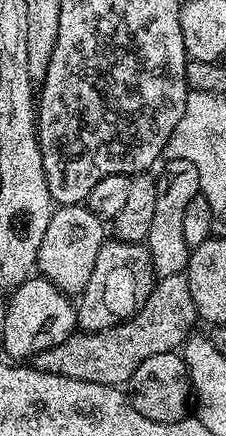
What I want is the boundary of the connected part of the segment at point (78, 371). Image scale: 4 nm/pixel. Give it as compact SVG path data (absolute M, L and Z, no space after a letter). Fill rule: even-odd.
M188 274L163 277L154 282L153 292L132 319L103 331L74 333L67 341L33 356L31 363L38 371L71 377L75 381L121 387L132 380L135 369L139 369L147 357L184 348L186 339L194 334L196 323L199 323L199 316L195 297L191 297Z

